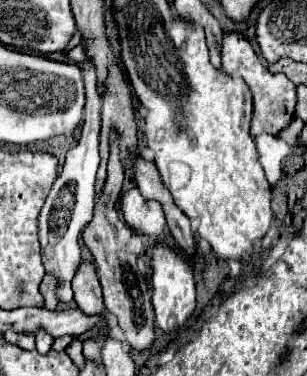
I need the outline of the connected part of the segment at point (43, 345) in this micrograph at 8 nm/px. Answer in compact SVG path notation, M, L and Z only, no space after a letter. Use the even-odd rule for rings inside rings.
M37 331L37 333L35 333L35 341L37 341L37 351L39 351L39 353L47 353L47 351L51 349L53 337L47 335L45 331Z

